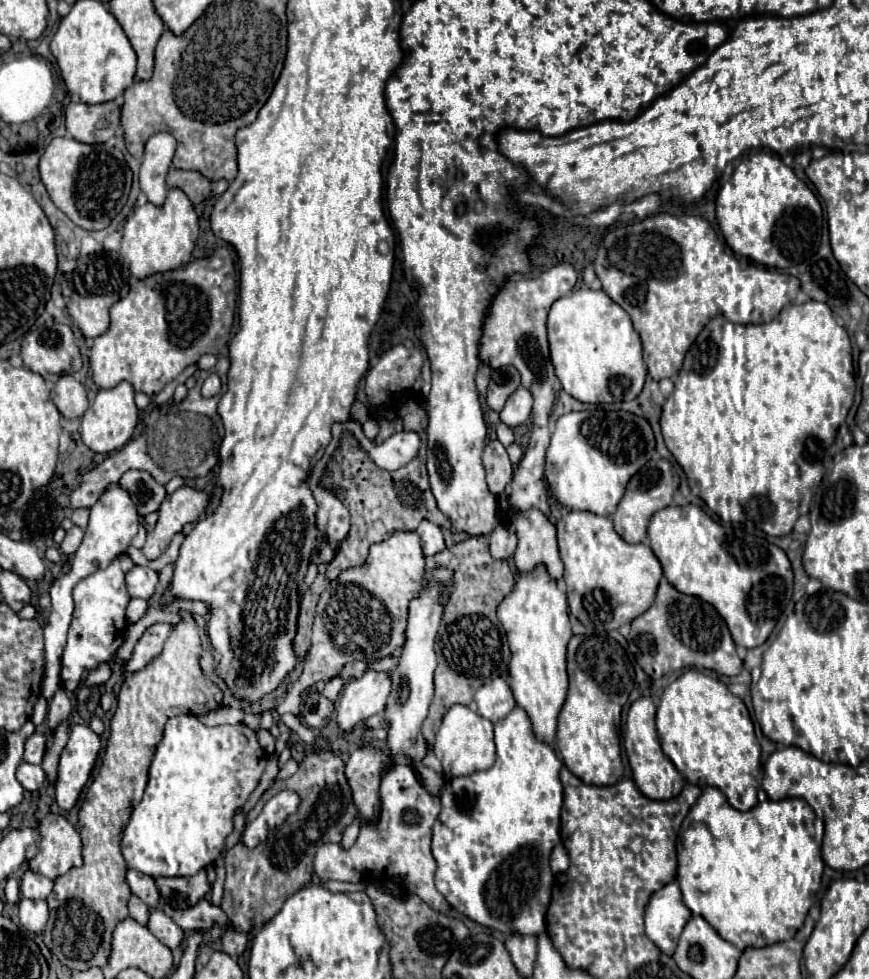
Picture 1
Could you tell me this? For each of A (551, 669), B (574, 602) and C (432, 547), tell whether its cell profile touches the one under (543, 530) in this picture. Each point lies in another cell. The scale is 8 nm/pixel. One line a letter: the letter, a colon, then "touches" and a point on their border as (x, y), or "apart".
A: touches (545, 570)
B: touches (558, 551)
C: apart

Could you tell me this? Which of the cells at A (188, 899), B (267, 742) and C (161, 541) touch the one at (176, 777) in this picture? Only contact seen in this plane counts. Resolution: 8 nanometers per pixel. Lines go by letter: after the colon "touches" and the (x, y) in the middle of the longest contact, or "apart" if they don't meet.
A: touches (180, 875)
B: touches (259, 743)
C: apart

